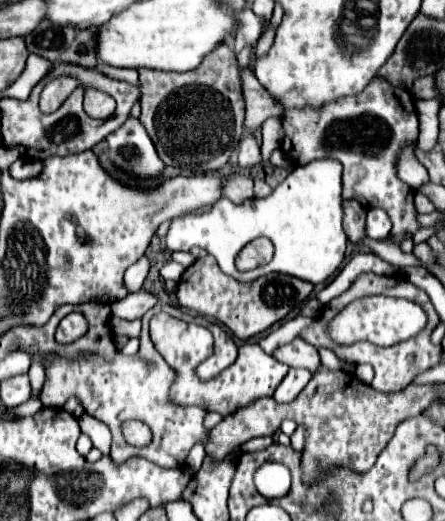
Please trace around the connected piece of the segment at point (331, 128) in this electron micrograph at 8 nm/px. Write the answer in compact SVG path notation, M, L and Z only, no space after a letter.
M372 79L372 83L354 97L344 97L340 101L324 105L320 111L308 109L290 109L282 115L282 125L286 137L282 141L282 151L296 163L306 165L314 159L336 159L342 163L342 197L356 199L362 207L382 207L390 215L392 231L386 241L400 245L408 235L422 229L418 223L418 211L414 207L414 189L408 187L400 177L396 177L396 159L400 151L410 143L418 141L418 117L414 109L414 97L404 87L394 87L386 79Z

